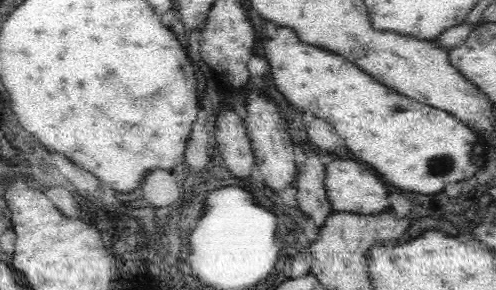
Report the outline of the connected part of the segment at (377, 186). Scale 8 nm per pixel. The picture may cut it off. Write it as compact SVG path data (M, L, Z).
M325 156L324 175L326 199L330 203L331 210L355 212L356 214L378 214L390 206L382 180L375 176L374 171L362 167L357 161Z

